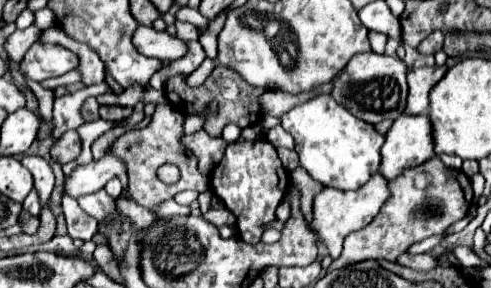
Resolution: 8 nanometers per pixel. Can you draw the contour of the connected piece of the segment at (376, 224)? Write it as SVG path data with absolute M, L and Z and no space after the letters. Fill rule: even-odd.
M438 156L430 158L422 166L406 170L406 174L400 174L398 178L390 180L388 186L390 186L390 198L384 202L378 216L364 230L352 232L350 238L344 240L344 250L342 250L340 258L336 258L330 264L330 270L342 268L348 264L356 264L362 260L382 260L382 258L396 260L412 244L416 244L432 234L444 234L454 222L462 220L468 214L468 208L472 204L470 178L462 170L446 168ZM416 172L432 174L432 182L428 188L424 188L424 190L414 188Z

